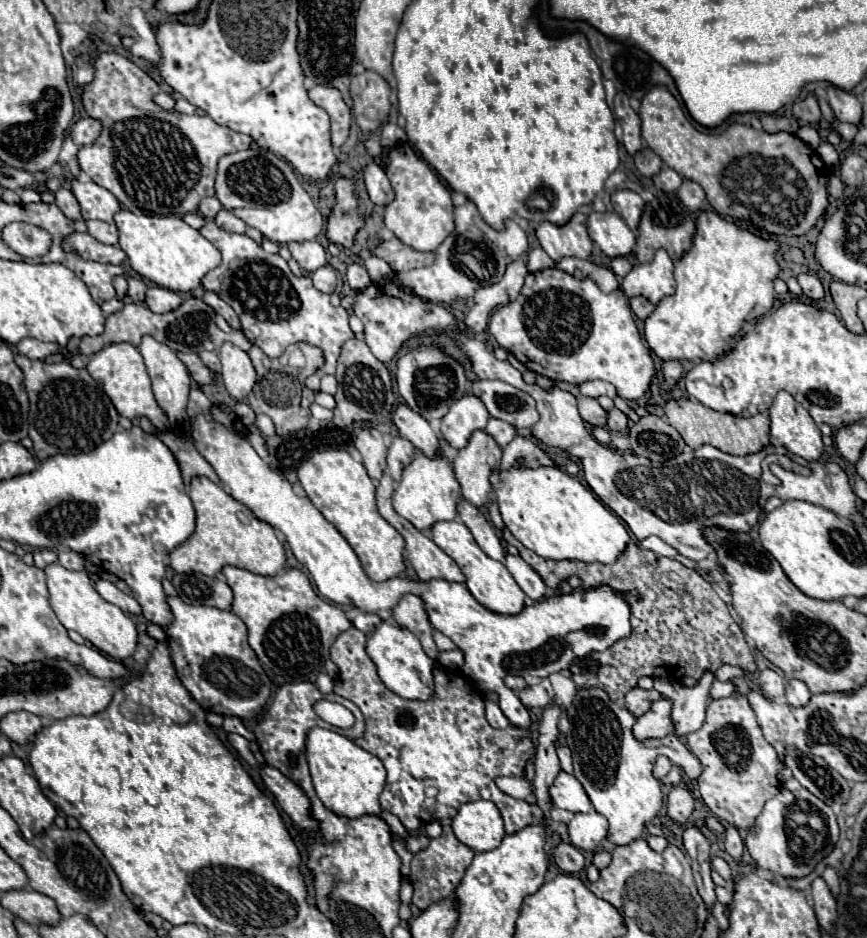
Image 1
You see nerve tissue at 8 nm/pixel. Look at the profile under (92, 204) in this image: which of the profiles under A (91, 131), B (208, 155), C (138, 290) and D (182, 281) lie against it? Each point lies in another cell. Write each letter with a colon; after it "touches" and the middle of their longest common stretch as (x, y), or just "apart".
A: apart
B: touches (104, 187)
C: apart
D: touches (115, 214)

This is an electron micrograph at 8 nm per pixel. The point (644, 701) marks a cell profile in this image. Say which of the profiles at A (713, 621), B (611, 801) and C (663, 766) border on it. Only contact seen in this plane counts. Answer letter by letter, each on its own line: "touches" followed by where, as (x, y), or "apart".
A: touches (627, 691)
B: touches (629, 710)
C: apart

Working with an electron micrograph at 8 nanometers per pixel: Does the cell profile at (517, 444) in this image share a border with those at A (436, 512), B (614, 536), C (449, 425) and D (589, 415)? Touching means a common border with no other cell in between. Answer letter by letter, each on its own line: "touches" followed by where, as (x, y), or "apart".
A: apart
B: touches (527, 465)
C: apart
D: apart

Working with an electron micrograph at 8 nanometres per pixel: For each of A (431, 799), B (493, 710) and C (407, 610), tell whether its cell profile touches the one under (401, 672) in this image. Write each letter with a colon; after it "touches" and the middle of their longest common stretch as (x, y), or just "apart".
A: touches (389, 688)
B: apart
C: touches (420, 643)

